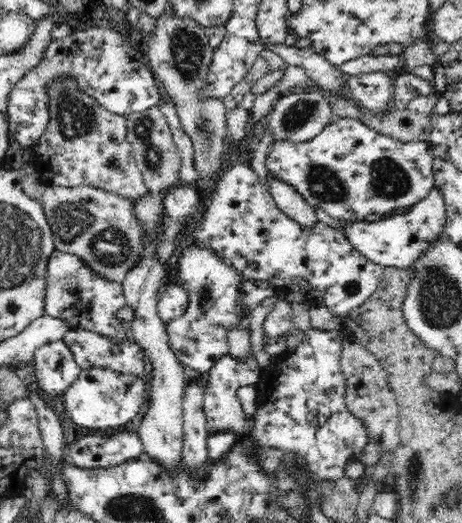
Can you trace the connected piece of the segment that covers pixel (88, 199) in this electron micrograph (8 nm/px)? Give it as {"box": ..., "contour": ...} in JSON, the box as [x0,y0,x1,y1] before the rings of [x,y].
{"box":[38,183,150,285],"contour":[[[80,183],[76,187],[50,184],[42,191],[38,204],[42,206],[42,213],[50,226],[54,249],[74,255],[82,265],[90,268],[95,279],[121,285],[130,271],[138,267],[148,254],[150,229],[145,228],[145,220],[137,214],[136,202],[118,192],[106,191],[86,183]]]}

